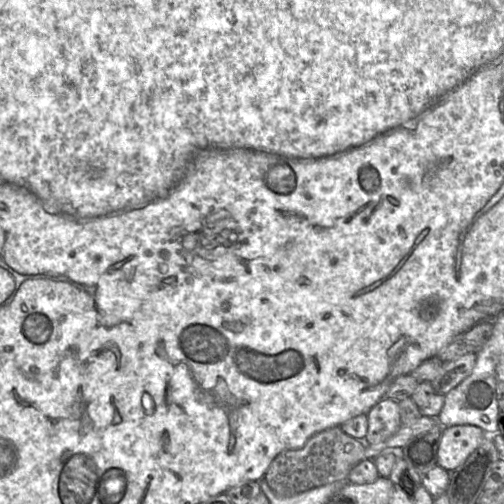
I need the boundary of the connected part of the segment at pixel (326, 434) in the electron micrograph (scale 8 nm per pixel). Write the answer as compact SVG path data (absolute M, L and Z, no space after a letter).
M339 426L311 436L302 448L279 453L268 467L264 480L280 497L291 497L330 483L348 482L351 469L365 458L366 444L344 433Z

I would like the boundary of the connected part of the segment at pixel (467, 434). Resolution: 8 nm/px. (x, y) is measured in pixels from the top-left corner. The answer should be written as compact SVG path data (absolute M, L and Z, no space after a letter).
M470 424L443 427L437 453L437 464L447 471L461 465L478 447L486 433Z

